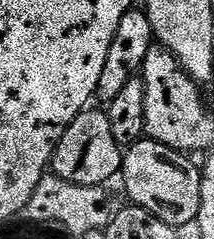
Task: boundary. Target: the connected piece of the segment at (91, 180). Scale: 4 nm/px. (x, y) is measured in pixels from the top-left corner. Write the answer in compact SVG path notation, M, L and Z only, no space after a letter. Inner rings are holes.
M84 110L65 130L61 142L51 157L50 171L67 182L77 186L97 187L106 185L106 180L116 179L123 167L124 149L119 147L117 138L113 138L113 130L109 127L106 111L91 112Z

